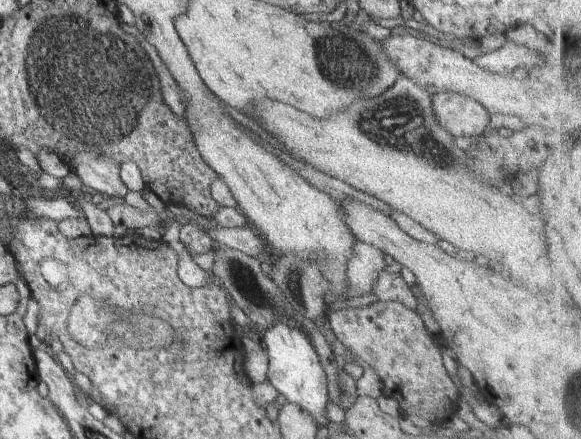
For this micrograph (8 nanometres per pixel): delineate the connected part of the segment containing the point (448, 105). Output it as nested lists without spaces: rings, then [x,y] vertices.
[[[448,91],[432,94],[434,116],[452,136],[482,135],[490,129],[490,115],[473,98]]]

